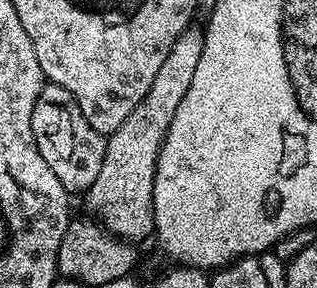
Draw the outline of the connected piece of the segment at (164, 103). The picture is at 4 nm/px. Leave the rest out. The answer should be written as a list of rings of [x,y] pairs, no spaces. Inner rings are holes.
[[[193,24],[174,40],[174,48],[166,55],[166,60],[158,67],[158,73],[154,76],[154,84],[150,84],[150,92],[142,96],[142,104],[118,124],[118,128],[112,134],[107,135],[104,159],[102,160],[102,172],[98,172],[98,180],[83,195],[84,206],[89,215],[105,230],[108,230],[116,238],[123,238],[125,242],[140,244],[143,238],[153,237],[156,221],[152,211],[152,193],[154,192],[154,176],[158,164],[158,154],[162,144],[166,140],[166,132],[170,128],[170,120],[174,120],[174,112],[178,112],[178,104],[182,104],[182,96],[186,96],[186,88],[190,88],[190,79],[198,68],[198,59],[202,57],[204,47],[204,30],[199,25]]]

